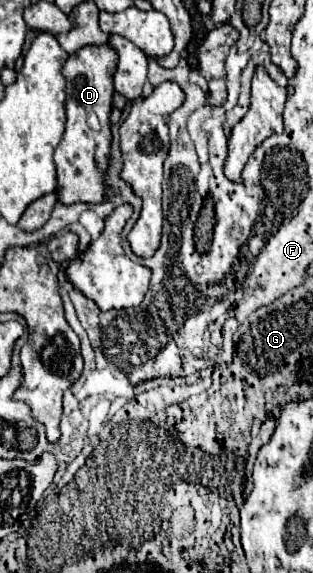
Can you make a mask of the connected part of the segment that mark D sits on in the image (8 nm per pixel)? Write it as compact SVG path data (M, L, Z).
M110 43L78 49L68 57L62 73L66 79L66 131L54 151L58 171L56 197L60 203L104 203L108 199L106 171L110 165L110 111L114 97L114 67L118 53Z

